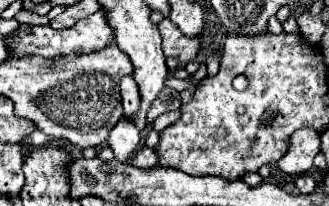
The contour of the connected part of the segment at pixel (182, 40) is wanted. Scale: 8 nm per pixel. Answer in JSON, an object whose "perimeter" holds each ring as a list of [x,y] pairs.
{"perimeter":[[[172,21],[160,23],[160,35],[162,35],[162,51],[166,57],[176,57],[182,65],[186,65],[196,57],[200,41],[186,39]]]}

